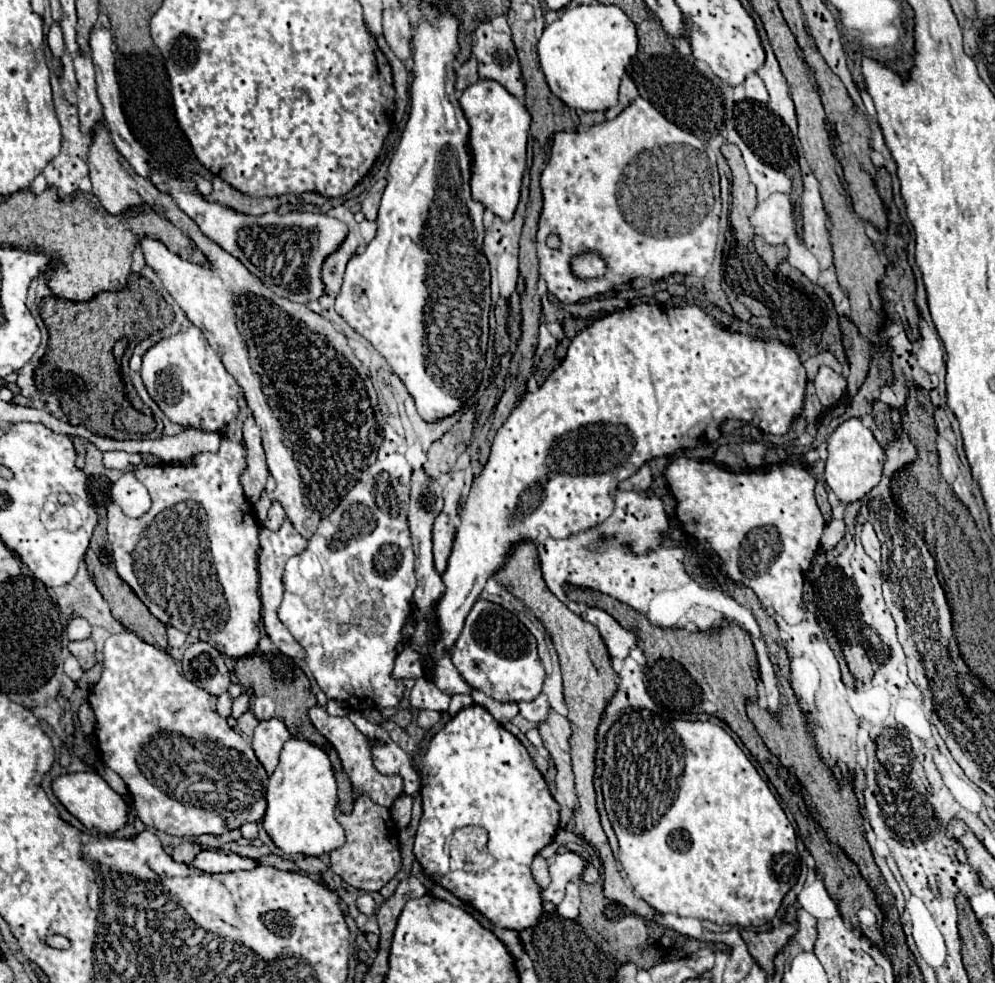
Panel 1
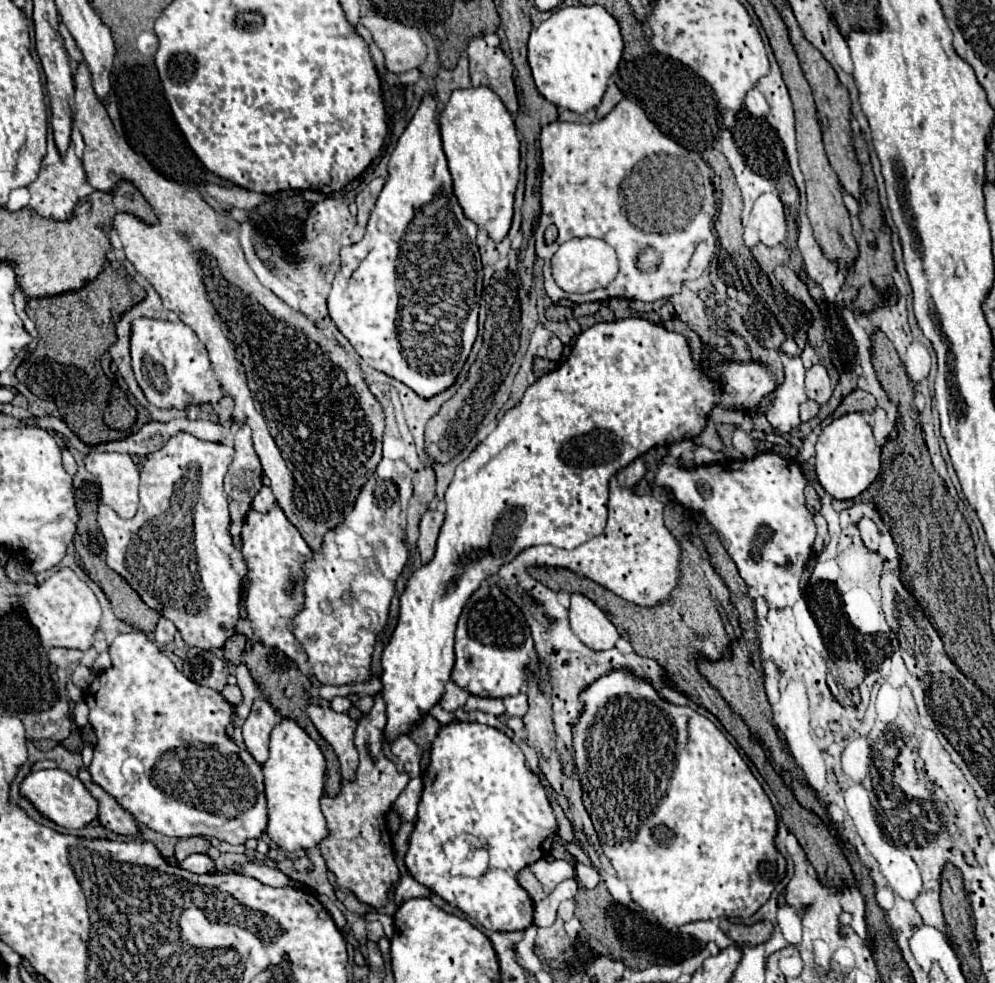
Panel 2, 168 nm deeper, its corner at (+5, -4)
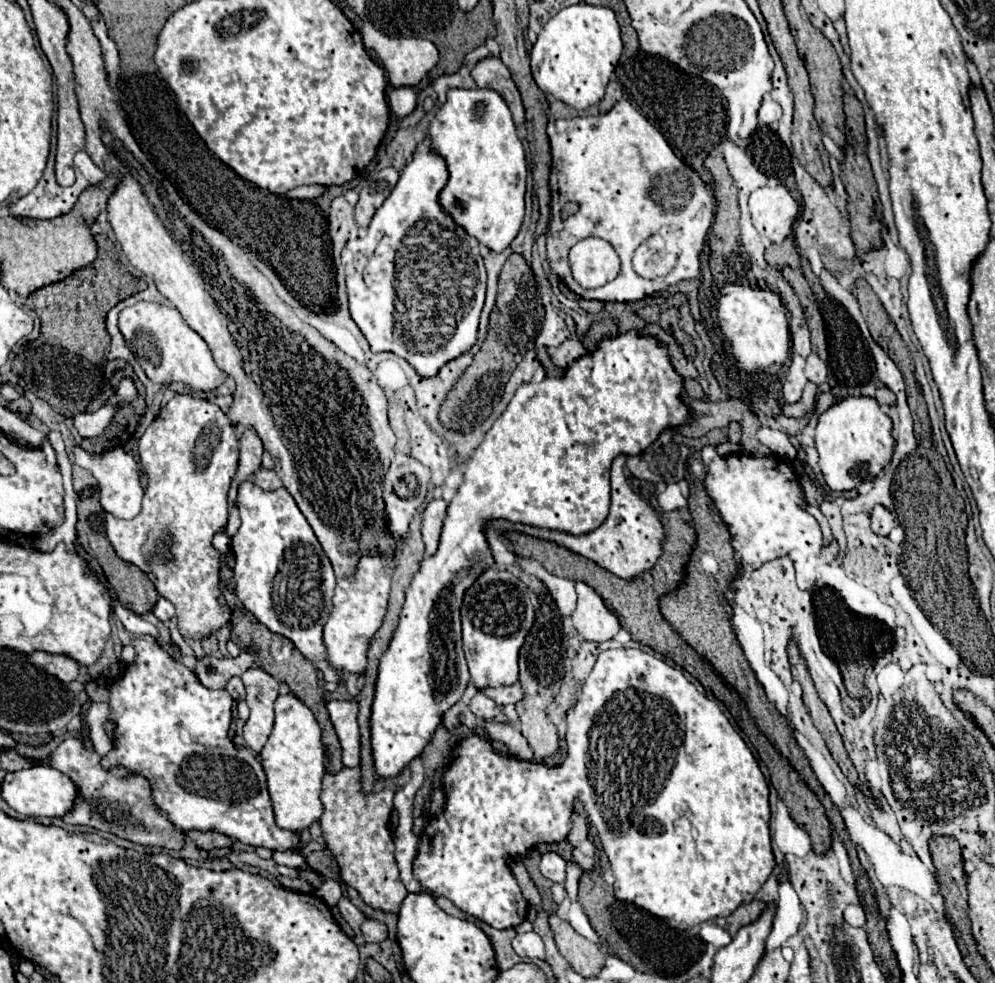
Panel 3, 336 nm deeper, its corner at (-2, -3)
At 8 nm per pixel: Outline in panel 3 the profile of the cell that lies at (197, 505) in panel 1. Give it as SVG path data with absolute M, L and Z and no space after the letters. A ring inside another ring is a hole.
M177 394L165 408L161 408L159 418L153 420L153 424L139 438L139 458L149 476L143 510L131 520L121 520L113 514L107 514L107 538L117 556L145 572L155 584L159 596L175 606L183 638L205 640L231 620L231 608L219 600L223 596L219 578L221 554L213 548L213 536L227 526L227 492L239 460L235 428L215 404L187 394Z

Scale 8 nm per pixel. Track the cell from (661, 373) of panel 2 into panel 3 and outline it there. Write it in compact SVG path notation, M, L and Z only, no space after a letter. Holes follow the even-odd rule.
M639 330L603 338L593 352L575 360L563 378L545 378L539 384L529 382L515 392L507 410L495 420L469 462L465 462L465 482L447 508L439 550L431 558L425 558L413 576L405 594L399 626L389 650L381 656L371 714L371 746L377 776L397 776L415 756L419 756L435 728L441 724L443 714L461 698L469 684L469 670L461 648L459 610L467 588L485 570L495 568L485 524L489 520L509 520L513 524L529 524L573 536L585 536L597 530L609 514L611 462L621 454L641 454L663 430L691 424L693 414L681 394L683 376L673 368L667 344L655 336L645 336Z

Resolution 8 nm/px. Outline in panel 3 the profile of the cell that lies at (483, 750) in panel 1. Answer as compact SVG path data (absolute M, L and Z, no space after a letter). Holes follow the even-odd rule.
M619 648L619 650L605 650L599 654L591 674L587 676L583 690L577 698L575 708L569 710L567 714L567 738L569 738L569 756L565 764L557 768L549 768L545 764L535 764L521 760L509 752L497 752L491 744L491 740L479 736L479 734L469 734L461 740L455 742L451 750L451 762L449 768L443 776L443 790L445 790L445 804L439 814L431 816L419 842L419 852L417 858L413 860L413 876L421 882L423 888L431 890L435 896L445 896L449 898L459 910L475 916L477 920L497 928L517 928L525 918L529 910L529 902L523 898L519 884L515 884L513 872L511 872L511 862L515 858L527 856L531 848L539 844L553 844L561 842L567 838L571 830L571 812L573 812L573 800L579 798L589 814L591 824L597 828L601 844L609 856L613 874L617 878L615 882L615 896L619 900L631 902L639 908L649 910L651 914L665 918L673 928L685 922L689 926L713 920L717 916L729 916L733 910L737 910L743 902L749 900L749 896L755 896L761 886L767 882L775 868L775 858L771 852L771 832L769 832L769 818L771 818L771 808L769 808L769 786L765 782L765 776L743 742L743 738L735 732L727 716L719 710L719 706L709 700L705 694L697 692L697 688L685 678L685 674L679 668L673 668L665 664L663 660L655 658L653 654L643 652L641 648Z

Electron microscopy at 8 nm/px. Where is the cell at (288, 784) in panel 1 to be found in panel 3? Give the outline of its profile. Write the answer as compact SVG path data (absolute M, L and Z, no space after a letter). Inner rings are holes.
M283 694L275 702L275 726L261 750L263 770L267 774L267 786L273 800L277 826L299 834L323 816L321 804L321 780L325 776L325 750L321 744L321 728L315 722L311 710L301 704L293 694Z

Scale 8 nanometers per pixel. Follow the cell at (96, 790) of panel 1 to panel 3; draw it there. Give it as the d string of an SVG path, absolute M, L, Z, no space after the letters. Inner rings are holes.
M33 766L29 770L19 770L19 772L11 772L5 776L3 784L1 784L1 792L5 802L17 810L19 814L25 816L35 816L35 818L63 818L67 816L73 808L75 808L75 800L79 794L77 784L65 776L63 772L51 768L51 766Z

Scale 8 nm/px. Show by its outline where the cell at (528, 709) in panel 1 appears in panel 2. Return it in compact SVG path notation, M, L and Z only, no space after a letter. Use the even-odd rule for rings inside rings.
M518 693L514 697L504 697L504 707L508 715L516 715L522 717L528 711L528 701L526 701L526 693Z

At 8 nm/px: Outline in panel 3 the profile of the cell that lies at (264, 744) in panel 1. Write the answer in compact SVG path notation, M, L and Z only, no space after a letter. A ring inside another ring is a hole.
M253 666L241 676L247 688L247 706L251 710L249 720L245 722L245 742L255 752L261 752L271 730L273 730L273 704L279 696L279 682L265 670Z

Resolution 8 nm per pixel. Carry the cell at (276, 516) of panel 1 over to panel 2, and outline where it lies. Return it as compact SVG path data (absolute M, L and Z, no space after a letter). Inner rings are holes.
M264 485L264 487L256 493L256 497L254 497L254 501L252 501L252 507L254 507L256 511L260 511L260 513L266 513L266 511L272 509L274 503L276 503L276 499L274 499L272 489Z

